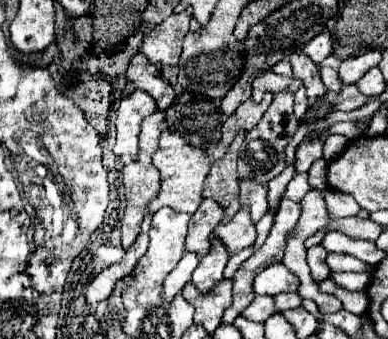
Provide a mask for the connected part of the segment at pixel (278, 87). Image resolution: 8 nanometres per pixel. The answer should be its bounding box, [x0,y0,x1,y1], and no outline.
[253,72,301,100]

